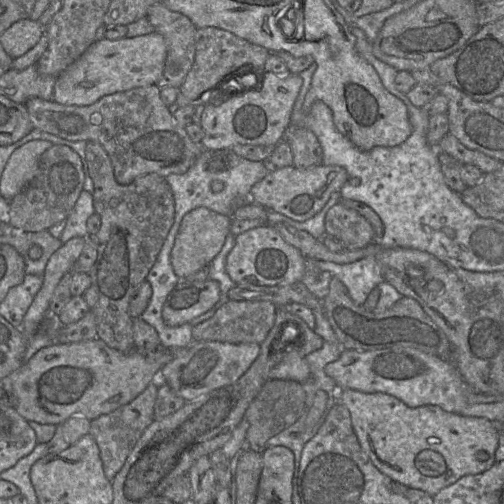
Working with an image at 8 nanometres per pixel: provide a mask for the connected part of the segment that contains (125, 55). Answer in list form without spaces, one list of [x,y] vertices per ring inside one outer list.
[[[157,32],[117,40],[97,39],[73,64],[56,77],[53,102],[89,106],[104,96],[156,84],[164,71],[167,49]]]

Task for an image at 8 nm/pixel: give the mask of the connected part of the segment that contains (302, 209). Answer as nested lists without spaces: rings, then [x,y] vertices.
[[[318,165],[309,168],[286,166],[269,171],[250,190],[250,200],[268,210],[273,210],[296,221],[312,218],[325,206],[334,192],[339,192],[347,182],[348,174],[341,166]]]

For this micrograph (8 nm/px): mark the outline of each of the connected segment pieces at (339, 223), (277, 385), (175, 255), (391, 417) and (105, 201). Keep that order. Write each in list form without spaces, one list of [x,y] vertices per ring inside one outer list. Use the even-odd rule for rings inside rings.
[[[341,203],[329,209],[325,217],[325,230],[326,234],[337,237],[347,250],[368,246],[376,238],[370,222],[357,211]]]
[[[268,380],[250,403],[244,419],[249,427],[246,438],[252,451],[263,453],[267,448],[267,441],[294,424],[302,415],[306,403],[306,393],[301,383],[294,380]]]
[[[206,207],[194,208],[183,217],[171,252],[173,270],[180,280],[211,263],[231,232],[231,224],[231,217]]]
[[[340,389],[338,401],[349,410],[358,441],[376,468],[431,496],[462,476],[484,472],[496,462],[500,428],[486,418],[448,412],[435,405],[409,407],[383,392]]]
[[[97,141],[87,142],[86,159],[94,184],[93,206],[101,219],[99,231],[88,236],[97,249],[97,259],[88,273],[98,293],[98,301],[92,309],[97,338],[110,348],[130,352],[134,350],[130,298],[146,280],[173,225],[174,196],[165,177],[155,173],[139,176],[127,185],[119,184],[109,155]]]

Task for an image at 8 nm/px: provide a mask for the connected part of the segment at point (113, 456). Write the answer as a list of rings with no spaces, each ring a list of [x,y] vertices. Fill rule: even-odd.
[[[160,380],[151,382],[129,403],[91,420],[89,433],[94,437],[99,447],[103,470],[109,480],[112,480],[121,469],[137,440],[155,420],[154,406],[159,385]]]

